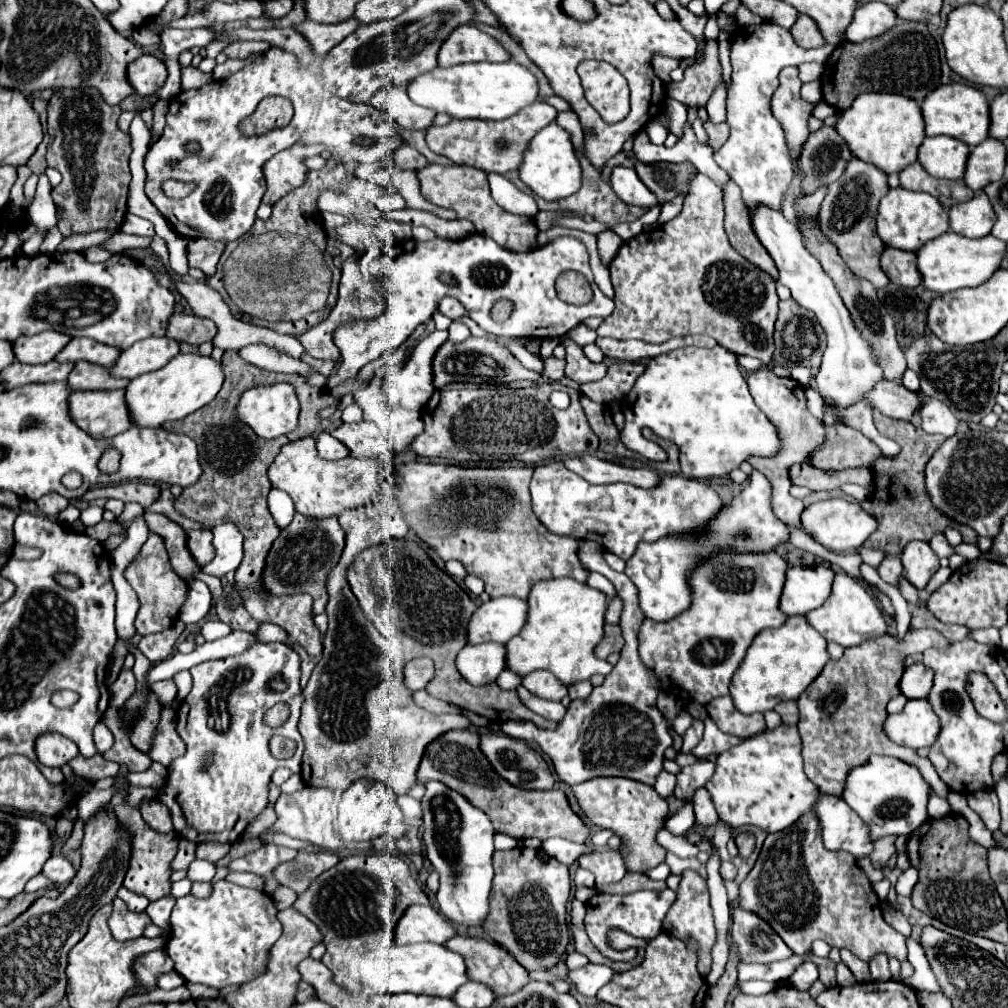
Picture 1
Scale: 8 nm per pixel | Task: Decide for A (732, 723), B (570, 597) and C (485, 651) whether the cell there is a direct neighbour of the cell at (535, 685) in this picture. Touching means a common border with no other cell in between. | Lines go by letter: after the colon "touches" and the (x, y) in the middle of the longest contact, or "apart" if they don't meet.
A: apart
B: touches (549, 671)
C: apart

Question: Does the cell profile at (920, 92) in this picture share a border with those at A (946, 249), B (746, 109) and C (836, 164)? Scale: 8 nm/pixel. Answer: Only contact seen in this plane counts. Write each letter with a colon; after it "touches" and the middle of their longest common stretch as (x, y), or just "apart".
A: apart
B: touches (829, 54)
C: apart

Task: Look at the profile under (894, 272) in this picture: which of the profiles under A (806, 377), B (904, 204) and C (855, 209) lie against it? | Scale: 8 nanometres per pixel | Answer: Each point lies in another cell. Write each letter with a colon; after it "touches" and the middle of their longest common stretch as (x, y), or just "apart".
A: apart
B: touches (901, 249)
C: touches (881, 266)

